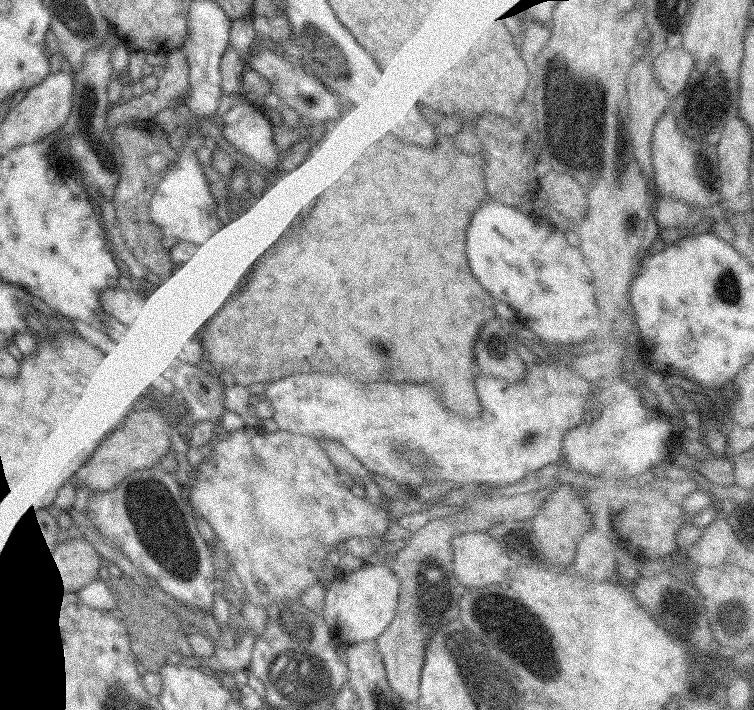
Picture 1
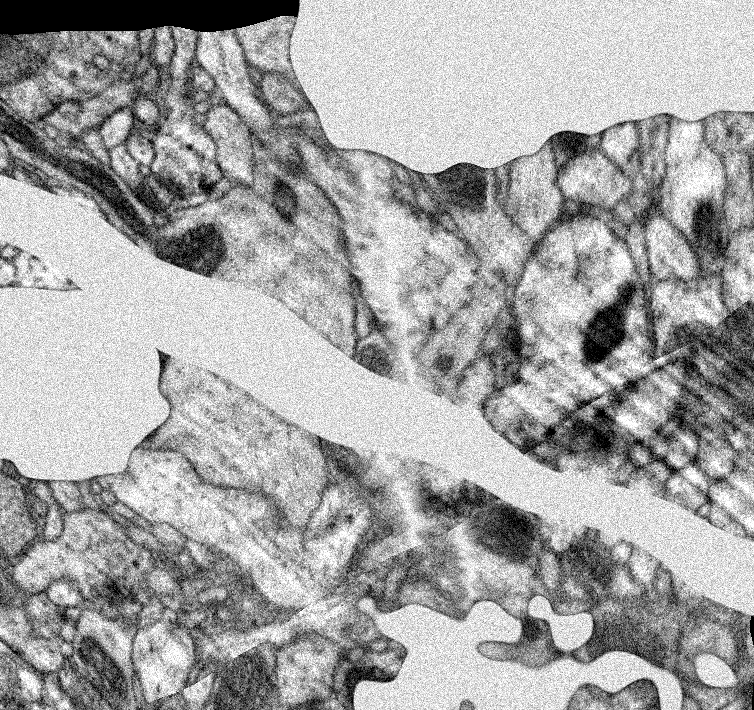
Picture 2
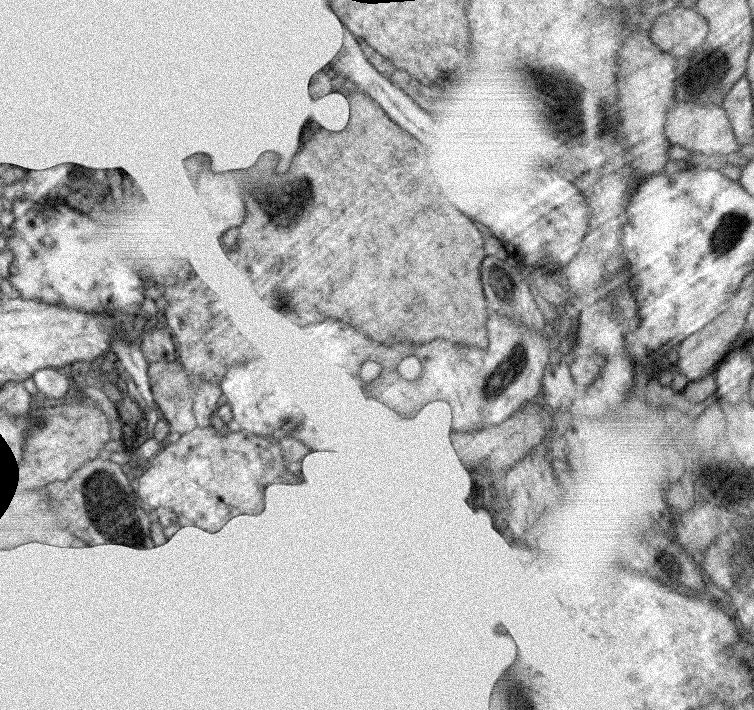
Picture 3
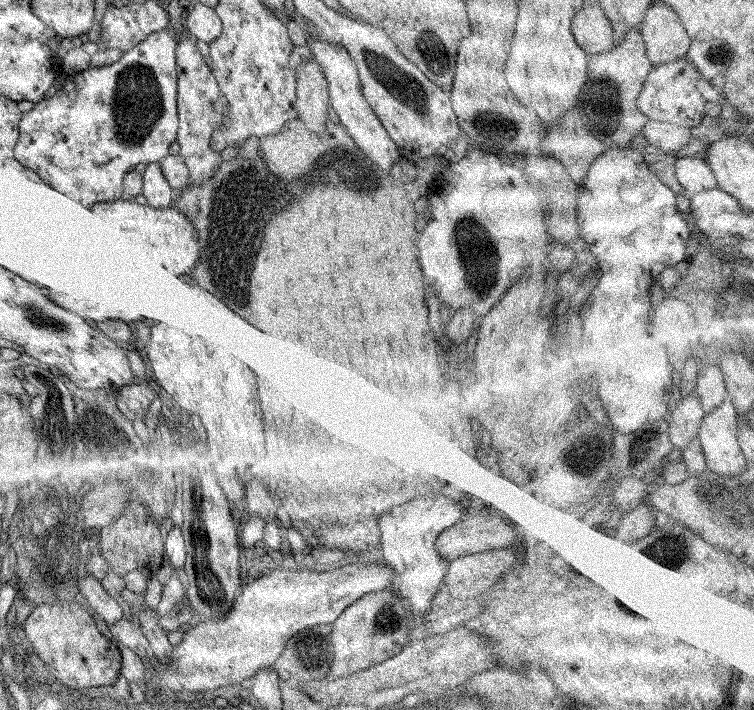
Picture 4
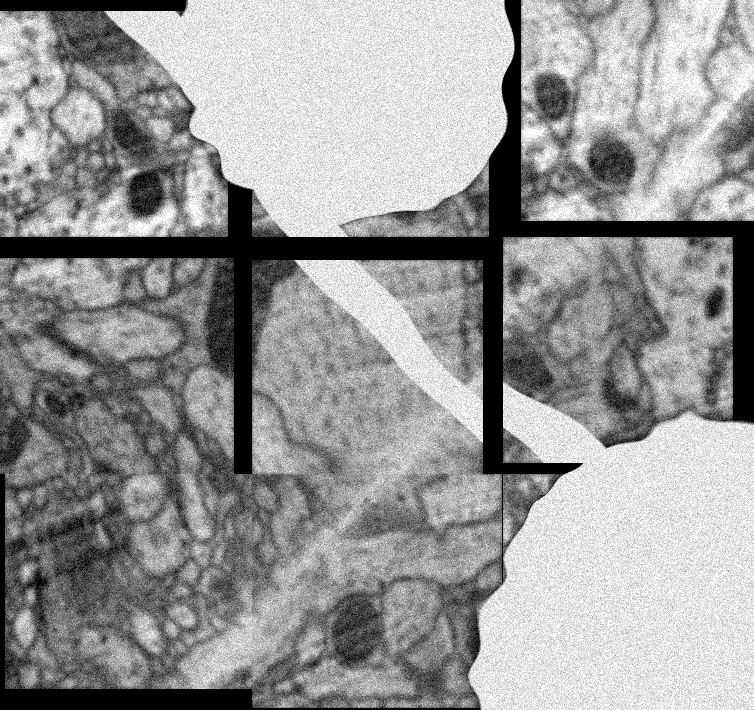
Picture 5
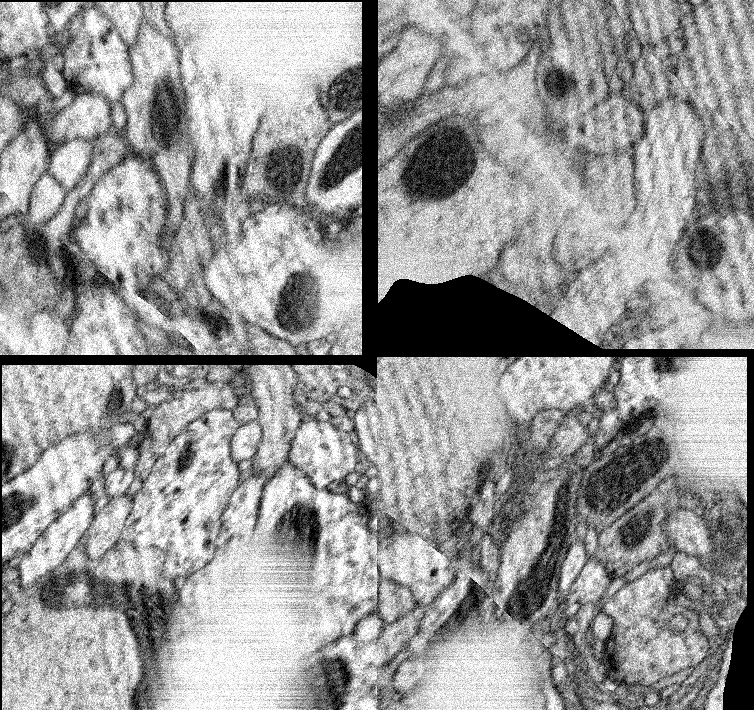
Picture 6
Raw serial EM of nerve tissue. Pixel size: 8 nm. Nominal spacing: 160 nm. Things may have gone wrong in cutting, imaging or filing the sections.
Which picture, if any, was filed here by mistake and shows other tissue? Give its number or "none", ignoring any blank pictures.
none

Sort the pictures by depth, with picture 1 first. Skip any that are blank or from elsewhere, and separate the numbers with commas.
1, 3, 2, 5, 4, 6

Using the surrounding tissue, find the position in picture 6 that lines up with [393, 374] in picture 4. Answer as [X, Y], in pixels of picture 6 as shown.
[748, 24]

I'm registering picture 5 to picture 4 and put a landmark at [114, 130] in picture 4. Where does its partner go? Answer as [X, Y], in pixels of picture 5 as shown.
[108, 231]

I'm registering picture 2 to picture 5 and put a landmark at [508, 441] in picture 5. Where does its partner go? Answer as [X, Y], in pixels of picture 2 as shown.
[371, 527]

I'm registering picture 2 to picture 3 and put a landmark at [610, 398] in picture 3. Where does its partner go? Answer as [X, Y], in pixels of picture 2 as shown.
[449, 500]

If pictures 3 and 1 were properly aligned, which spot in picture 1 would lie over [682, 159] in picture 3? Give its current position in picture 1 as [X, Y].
[683, 222]

